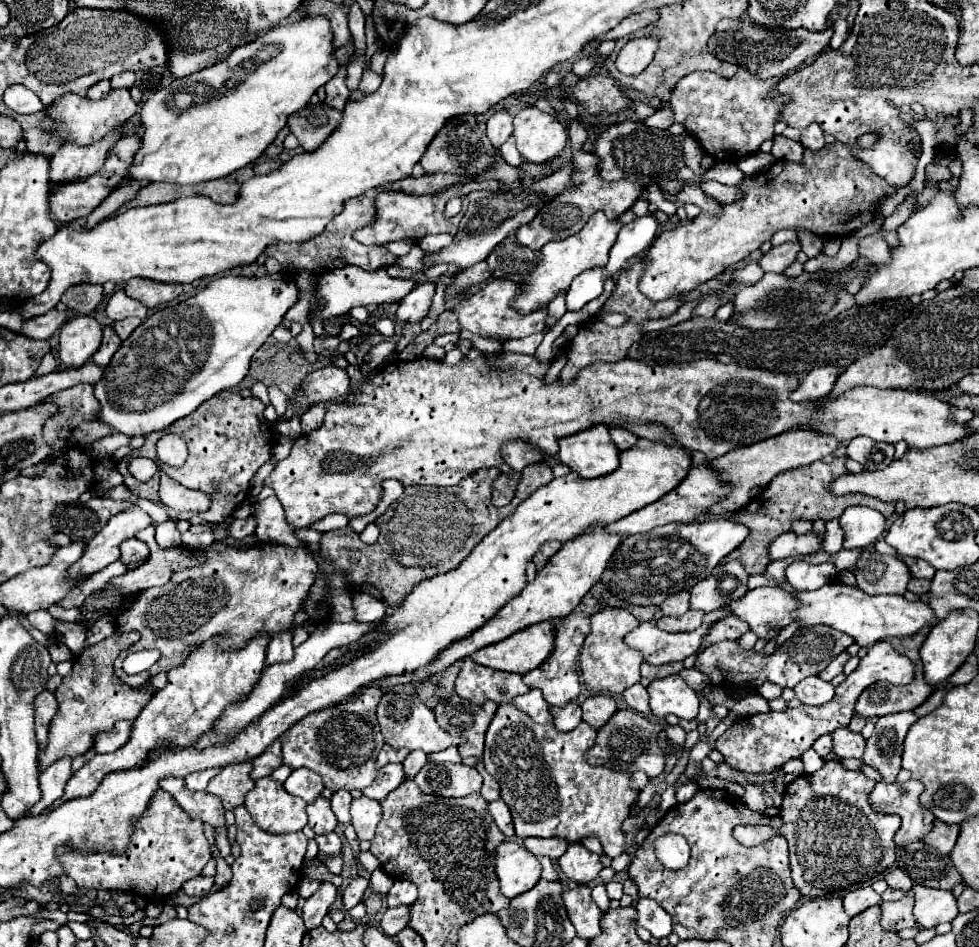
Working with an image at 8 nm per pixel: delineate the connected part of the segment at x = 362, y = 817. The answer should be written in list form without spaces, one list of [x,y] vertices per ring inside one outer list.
[[[362,795],[352,801],[350,813],[352,813],[352,825],[356,829],[358,839],[372,839],[380,819],[382,819],[380,803]]]

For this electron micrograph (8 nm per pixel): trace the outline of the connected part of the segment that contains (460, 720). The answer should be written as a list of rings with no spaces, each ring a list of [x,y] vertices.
[[[452,695],[448,701],[438,703],[434,707],[436,721],[440,727],[456,737],[466,739],[464,745],[458,747],[460,757],[476,755],[480,757],[484,751],[484,735],[496,711],[494,701],[486,701],[484,705],[474,705],[468,699]]]

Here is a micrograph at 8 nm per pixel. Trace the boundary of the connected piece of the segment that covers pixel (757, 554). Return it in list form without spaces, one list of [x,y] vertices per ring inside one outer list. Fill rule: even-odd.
[[[838,457],[834,459],[830,465],[824,463],[824,461],[814,461],[812,465],[806,465],[806,467],[800,467],[800,469],[794,469],[794,471],[786,471],[782,475],[776,475],[770,485],[760,493],[756,495],[748,505],[744,505],[740,511],[732,513],[730,521],[736,521],[736,523],[742,523],[750,529],[750,535],[746,539],[746,543],[742,543],[742,547],[736,547],[728,557],[726,561],[732,561],[732,559],[740,559],[746,567],[746,571],[750,575],[754,573],[762,573],[766,569],[766,565],[770,563],[770,557],[768,557],[768,545],[782,533],[788,533],[792,531],[792,523],[798,521],[798,519],[804,519],[804,521],[830,521],[830,519],[838,519],[846,507],[850,505],[866,505],[866,507],[872,507],[876,511],[880,511],[884,517],[890,517],[894,513],[894,505],[892,503],[884,503],[884,501],[878,501],[874,497],[866,497],[862,493],[856,493],[856,495],[844,495],[844,497],[834,497],[830,491],[828,491],[828,485],[830,481],[834,481],[838,475],[846,473],[844,469],[844,461],[846,457]]]

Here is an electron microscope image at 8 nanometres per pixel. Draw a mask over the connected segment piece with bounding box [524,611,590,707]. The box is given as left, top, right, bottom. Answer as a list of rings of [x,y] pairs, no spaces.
[[[572,611],[570,615],[566,617],[558,617],[552,621],[554,627],[556,627],[556,637],[554,637],[554,649],[552,649],[552,655],[546,657],[546,661],[532,669],[530,673],[524,675],[524,683],[528,687],[536,687],[544,693],[544,699],[550,703],[550,705],[566,705],[570,701],[574,701],[578,695],[580,695],[580,671],[578,671],[578,665],[576,665],[576,657],[578,657],[578,651],[586,639],[586,635],[590,633],[590,617],[582,611]]]

